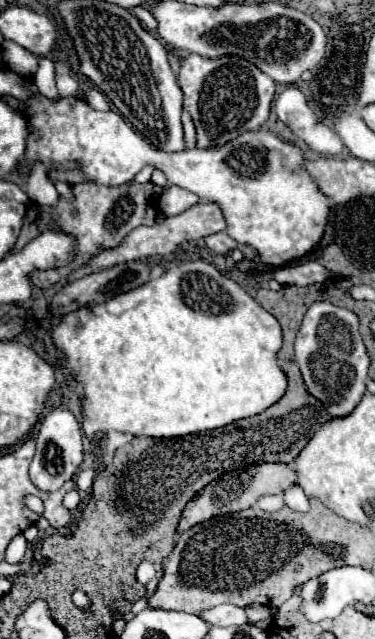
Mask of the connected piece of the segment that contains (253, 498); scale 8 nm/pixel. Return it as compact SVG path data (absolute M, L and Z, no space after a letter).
M256 464L256 466L248 466L244 470L236 470L230 474L224 474L220 480L210 482L206 488L202 488L184 508L180 524L178 524L178 534L186 532L188 528L196 526L198 522L210 520L214 516L222 516L222 514L232 514L238 510L246 510L252 508L260 496L268 496L268 494L282 494L286 488L290 488L296 482L296 474L290 466L286 464Z

